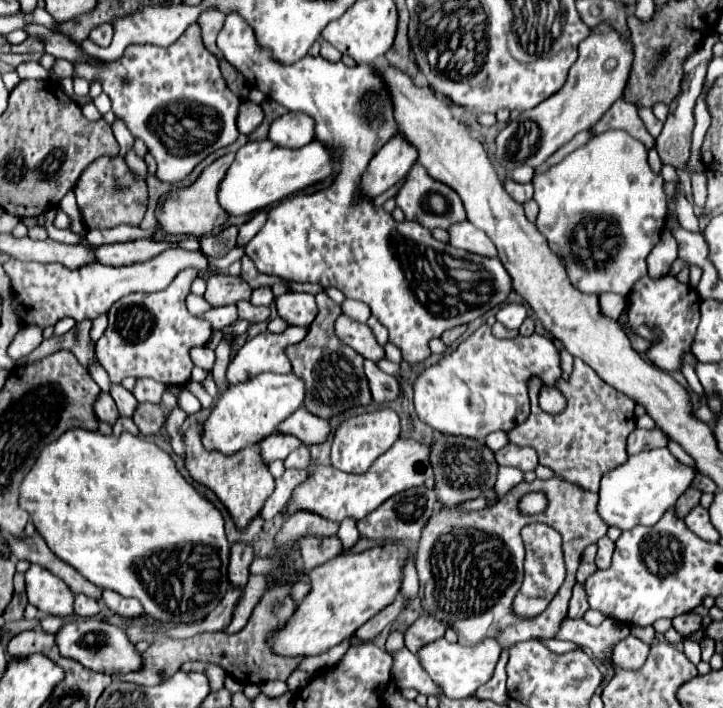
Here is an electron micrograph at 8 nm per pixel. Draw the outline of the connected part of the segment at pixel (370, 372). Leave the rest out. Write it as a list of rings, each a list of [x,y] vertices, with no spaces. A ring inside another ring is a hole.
[[[365,360],[363,368],[365,368],[365,376],[369,380],[373,402],[389,404],[389,402],[393,402],[393,400],[397,400],[401,396],[401,386],[399,386],[395,376],[389,376],[389,374],[381,372],[377,368],[377,364],[371,362],[371,360]]]

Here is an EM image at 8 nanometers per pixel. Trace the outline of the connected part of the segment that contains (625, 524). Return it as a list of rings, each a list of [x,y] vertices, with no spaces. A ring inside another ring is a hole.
[[[667,448],[629,456],[625,464],[603,476],[599,490],[599,514],[609,526],[617,526],[621,530],[629,530],[639,524],[653,526],[669,508],[675,506],[677,498],[691,486],[695,476],[697,470],[681,464]]]

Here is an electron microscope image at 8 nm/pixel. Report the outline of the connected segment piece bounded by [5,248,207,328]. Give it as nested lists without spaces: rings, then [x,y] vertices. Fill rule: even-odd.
[[[171,248],[161,252],[157,258],[151,258],[143,264],[129,264],[129,266],[103,266],[103,264],[87,264],[87,268],[69,270],[61,264],[41,264],[41,262],[21,262],[21,260],[7,260],[5,272],[11,278],[13,290],[13,312],[23,320],[25,326],[39,326],[47,328],[53,326],[59,318],[97,318],[105,314],[119,298],[133,294],[133,292],[159,292],[171,284],[175,274],[187,266],[195,266],[197,270],[207,268],[207,258],[201,252],[189,252],[181,248]]]

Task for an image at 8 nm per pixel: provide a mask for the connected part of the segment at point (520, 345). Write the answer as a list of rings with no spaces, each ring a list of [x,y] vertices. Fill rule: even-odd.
[[[481,326],[475,334],[471,334],[467,340],[463,340],[457,350],[449,356],[443,356],[437,364],[425,368],[419,378],[415,380],[415,410],[423,422],[427,422],[433,430],[453,434],[453,436],[467,436],[483,440],[487,434],[495,430],[509,430],[529,416],[529,394],[527,394],[527,382],[537,376],[544,382],[539,393],[539,404],[545,412],[558,414],[566,406],[563,394],[557,390],[556,381],[561,378],[561,358],[553,342],[545,336],[531,334],[531,336],[517,336],[517,338],[505,338],[499,340],[491,334],[489,326]]]

